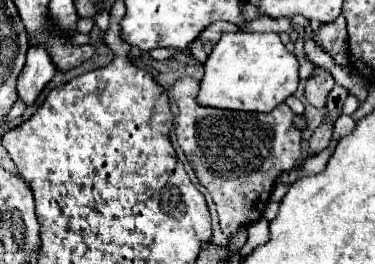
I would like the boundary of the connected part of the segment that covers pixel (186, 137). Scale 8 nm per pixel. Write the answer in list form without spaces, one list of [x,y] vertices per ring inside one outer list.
[[[183,76],[177,82],[169,86],[169,92],[179,108],[177,124],[175,124],[175,136],[185,152],[187,160],[191,162],[199,182],[209,190],[217,214],[219,214],[219,224],[221,230],[231,238],[241,226],[247,226],[255,220],[261,218],[267,200],[273,192],[275,178],[279,172],[287,172],[303,162],[301,156],[301,130],[295,126],[295,112],[287,104],[279,104],[275,110],[263,114],[263,112],[229,112],[229,110],[219,110],[219,108],[205,108],[197,104],[197,92],[199,92],[199,80],[191,76]]]

